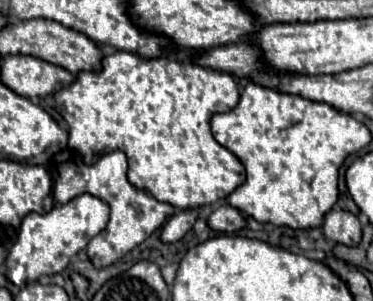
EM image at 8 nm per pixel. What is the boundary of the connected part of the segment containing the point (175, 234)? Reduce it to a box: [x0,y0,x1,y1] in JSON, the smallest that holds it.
[161,210,197,242]

